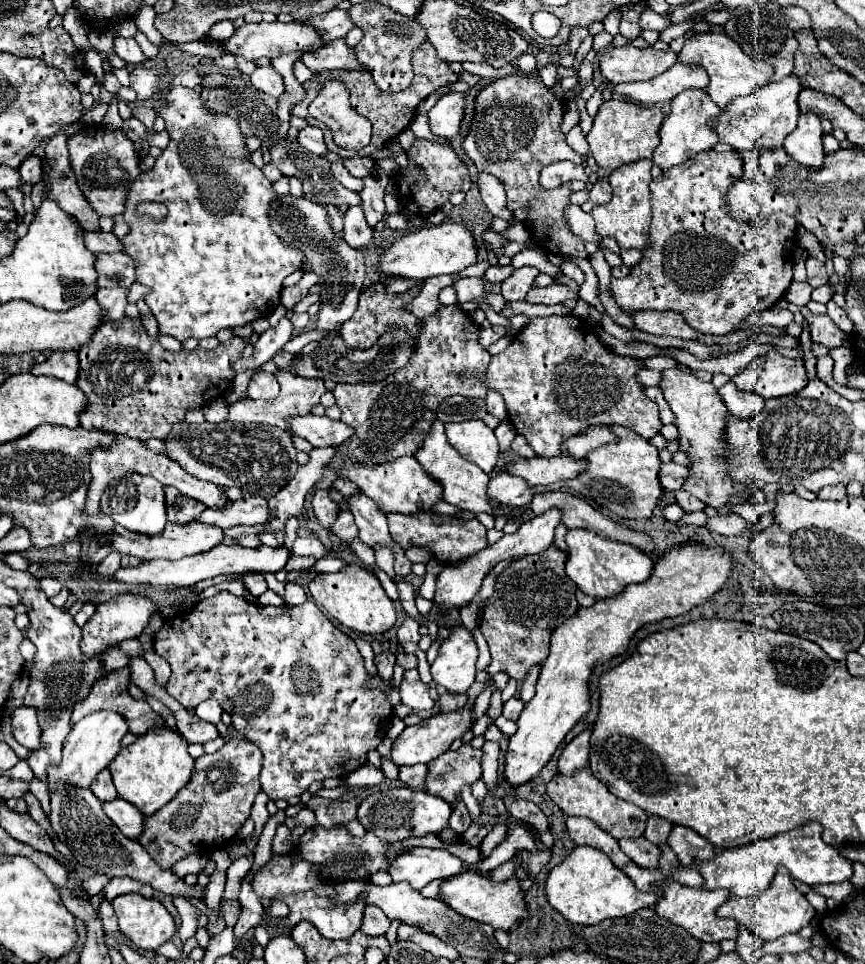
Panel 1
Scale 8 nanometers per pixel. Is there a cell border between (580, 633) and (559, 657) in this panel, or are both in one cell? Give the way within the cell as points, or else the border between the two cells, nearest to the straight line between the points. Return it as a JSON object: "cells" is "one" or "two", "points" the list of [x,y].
{"cells":"one","points":[[574,649]]}

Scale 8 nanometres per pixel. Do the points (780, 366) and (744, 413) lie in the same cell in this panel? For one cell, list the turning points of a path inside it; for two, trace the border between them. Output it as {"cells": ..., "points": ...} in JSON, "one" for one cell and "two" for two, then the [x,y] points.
{"cells":"two","points":[[731,380],[732,382],[735,382],[735,385],[741,391],[748,391],[752,394],[760,395],[761,397],[763,397],[763,399],[766,400]]}

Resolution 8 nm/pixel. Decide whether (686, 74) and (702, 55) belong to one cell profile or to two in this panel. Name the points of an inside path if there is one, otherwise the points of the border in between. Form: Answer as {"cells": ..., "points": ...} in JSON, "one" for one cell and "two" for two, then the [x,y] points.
{"cells":"two","points":[[678,62],[697,64],[701,67],[704,67],[704,70],[707,70],[710,79],[710,83],[708,84],[706,90]]}

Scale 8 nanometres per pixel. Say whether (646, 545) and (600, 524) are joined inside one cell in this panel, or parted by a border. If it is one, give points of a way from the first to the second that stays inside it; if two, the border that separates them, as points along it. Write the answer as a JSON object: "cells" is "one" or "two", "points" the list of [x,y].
{"cells":"one","points":[[622,533]]}

